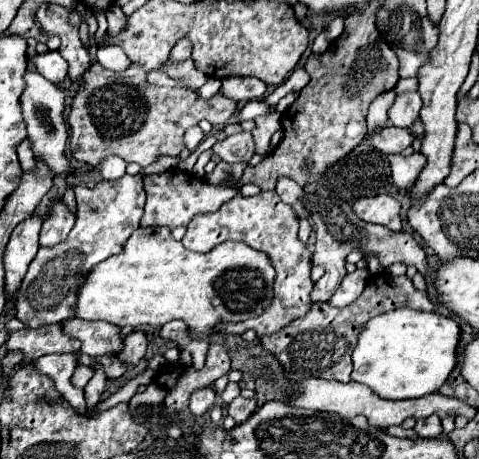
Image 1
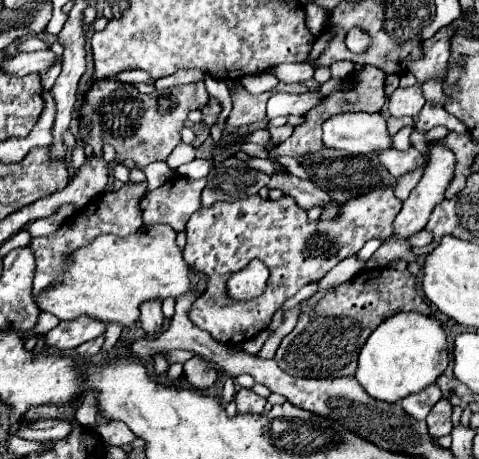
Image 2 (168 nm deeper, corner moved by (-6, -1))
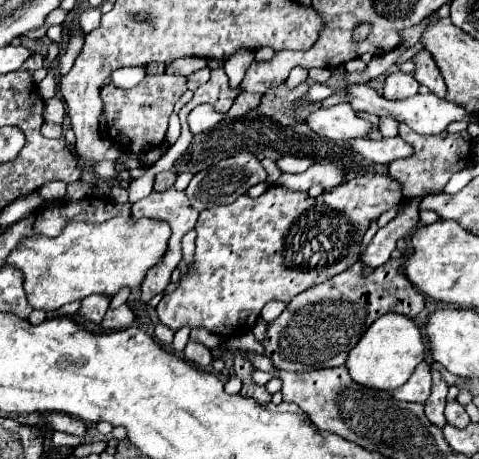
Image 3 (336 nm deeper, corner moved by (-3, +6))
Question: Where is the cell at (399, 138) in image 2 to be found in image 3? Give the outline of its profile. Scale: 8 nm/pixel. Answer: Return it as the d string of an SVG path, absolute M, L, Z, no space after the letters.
M381 117L381 121L379 121L379 131L381 131L383 137L395 137L397 127L399 127L399 123L391 117Z

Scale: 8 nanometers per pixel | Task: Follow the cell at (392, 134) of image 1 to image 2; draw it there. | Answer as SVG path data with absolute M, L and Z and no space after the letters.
M344 112L324 122L324 144L350 154L370 154L390 148L392 136L380 114Z

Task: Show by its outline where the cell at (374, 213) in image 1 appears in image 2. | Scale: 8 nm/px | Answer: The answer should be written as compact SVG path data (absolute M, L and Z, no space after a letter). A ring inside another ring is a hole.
M392 188L370 190L368 194L346 202L338 218L318 220L314 224L306 222L306 212L298 208L290 196L270 200L254 194L232 204L212 204L212 208L202 206L188 220L184 260L196 270L206 272L210 284L192 304L188 312L190 320L222 344L240 344L240 340L244 342L256 336L270 326L274 312L304 284L320 280L340 260L356 254L368 240L392 236L392 224L400 208L402 202ZM252 258L260 258L270 268L266 292L250 302L230 300L224 290L228 276L244 268Z

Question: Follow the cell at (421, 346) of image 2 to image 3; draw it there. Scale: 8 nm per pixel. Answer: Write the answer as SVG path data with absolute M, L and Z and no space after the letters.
M389 313L379 317L367 329L361 341L351 349L345 367L349 369L349 375L355 383L379 391L393 391L411 377L411 373L423 361L423 357L425 357L425 345L419 327L405 315Z

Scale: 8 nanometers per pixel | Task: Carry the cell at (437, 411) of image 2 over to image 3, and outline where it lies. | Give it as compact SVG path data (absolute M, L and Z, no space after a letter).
M431 365L431 375L433 375L433 385L431 385L431 395L429 399L425 401L425 415L427 419L437 425L437 427L443 427L447 421L445 421L445 415L443 415L443 409L445 409L445 401L447 401L447 383L443 381L439 369Z

